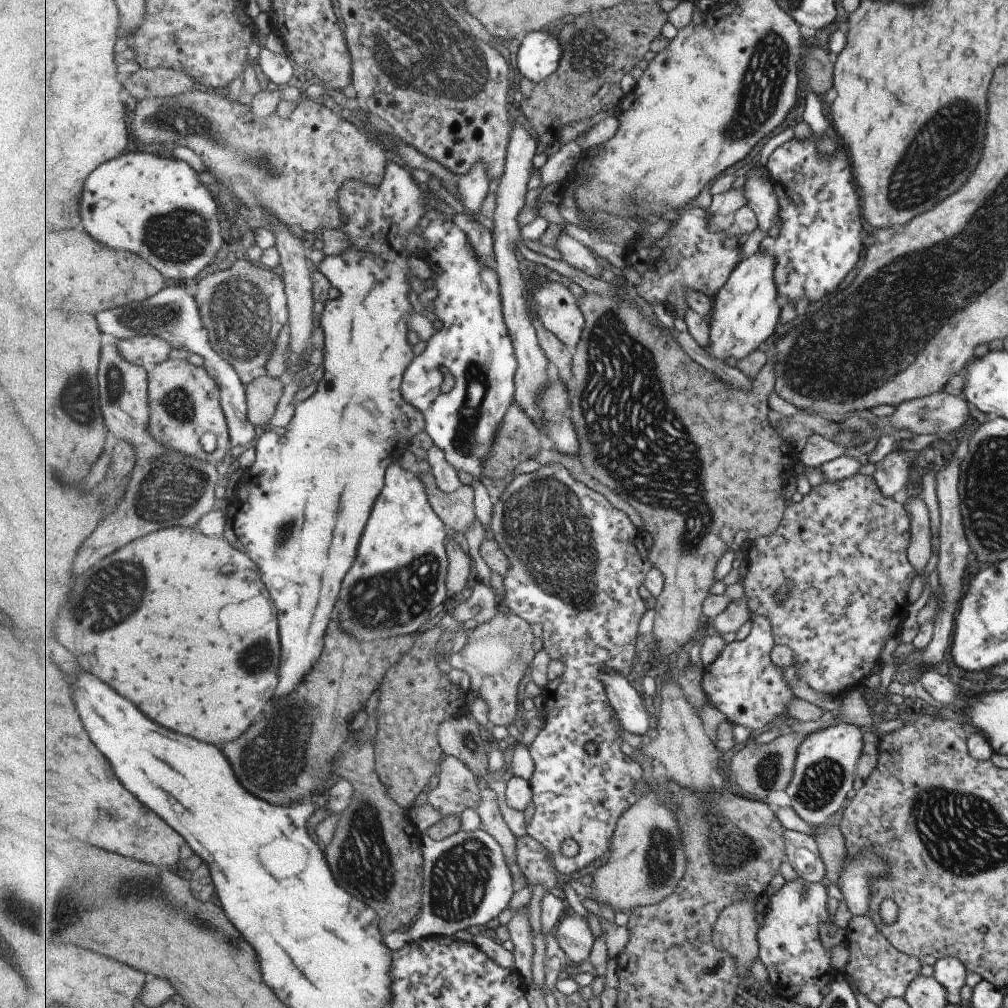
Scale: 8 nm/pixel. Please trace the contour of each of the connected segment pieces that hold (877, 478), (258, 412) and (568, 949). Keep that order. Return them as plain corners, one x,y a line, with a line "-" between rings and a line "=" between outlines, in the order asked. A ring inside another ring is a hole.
891,450
874,464
873,482
883,496
901,494
909,484
909,462
902,460
901,450
=
261,376
246,386
248,417
255,426
265,426
275,416
285,385
279,378
=
569,909
557,924
555,938
571,963
581,964
591,956
595,936
589,922

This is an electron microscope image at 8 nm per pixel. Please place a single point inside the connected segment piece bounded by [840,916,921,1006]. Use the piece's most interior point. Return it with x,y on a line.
879,971

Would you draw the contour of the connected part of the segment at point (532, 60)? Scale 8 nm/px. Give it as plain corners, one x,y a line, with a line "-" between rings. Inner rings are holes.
531,32
521,38
516,51
517,71
533,82
546,82
561,66
563,46
547,32

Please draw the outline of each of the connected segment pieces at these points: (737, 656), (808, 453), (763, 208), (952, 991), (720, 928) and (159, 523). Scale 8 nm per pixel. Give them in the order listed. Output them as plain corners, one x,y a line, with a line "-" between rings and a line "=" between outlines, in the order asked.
751,612
751,634
743,641
734,640
726,645
725,651
709,665
705,671
704,687
721,712
735,725
750,728
754,733
761,732
769,722
771,726
779,722
779,716
789,718
789,702
798,698
793,695
789,684
783,678
783,667
776,666
771,660
775,654
775,633
767,616
=
820,434
809,436
806,444
801,452
799,452
799,460
806,467
818,467
821,464
832,460
841,455
845,457
853,457
856,459
861,454
868,454
873,450
876,440
867,440
867,444
844,448
830,442
=
755,164
747,172
747,181
744,184
745,196
749,198
748,206
754,211
758,224
750,234
745,235
741,248
742,260
747,260
758,251
765,236
779,236
781,224
779,224
779,198
774,191
774,181
770,179
767,166
=
941,957
935,960
932,965
932,977
945,988
945,996
948,1004
957,1006
962,1001
959,992
963,984
963,979
967,973
966,968
957,958
=
747,898
722,912
715,924
713,944
729,952
737,962
739,980
751,973
753,962
760,959
760,944
755,920
755,900
=
117,343
103,347
98,370
98,380
100,382
100,405
105,418
107,418
107,428
109,428
109,432
115,432
113,435
118,439
133,444
133,448
135,448
135,452
137,453
137,464
130,475
130,482
128,483
125,496
119,500
117,509
99,524
98,529
94,530
89,540
79,550
77,560
75,561
75,568
73,568
75,576
85,574
89,568
93,568
105,556
121,550
121,548
127,546
130,542
142,536
147,536
147,534
151,534
152,532
165,530
165,528
173,528
174,526
197,529
201,518
207,516
213,509
217,508
215,486
224,481
225,474
225,467
216,467
211,462
203,462
203,460
193,458
193,456
185,456
181,452
165,448
163,444
159,444
155,440
155,436
149,430
149,426
151,426
151,412
147,369
143,368
143,366
137,366
137,364
131,364
129,360
125,360
121,356
121,352
119,352

